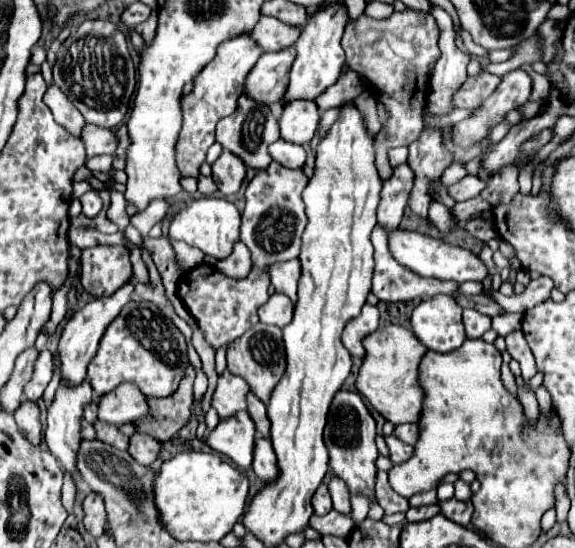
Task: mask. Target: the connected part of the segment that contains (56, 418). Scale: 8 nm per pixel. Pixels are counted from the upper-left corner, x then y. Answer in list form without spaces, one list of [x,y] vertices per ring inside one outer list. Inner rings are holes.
[[[84,380],[80,386],[58,386],[54,402],[48,406],[48,428],[46,428],[46,444],[50,452],[58,458],[62,470],[68,470],[78,478],[76,472],[76,454],[80,448],[80,418],[84,406],[92,400],[94,392],[92,386],[88,386],[88,380]]]

